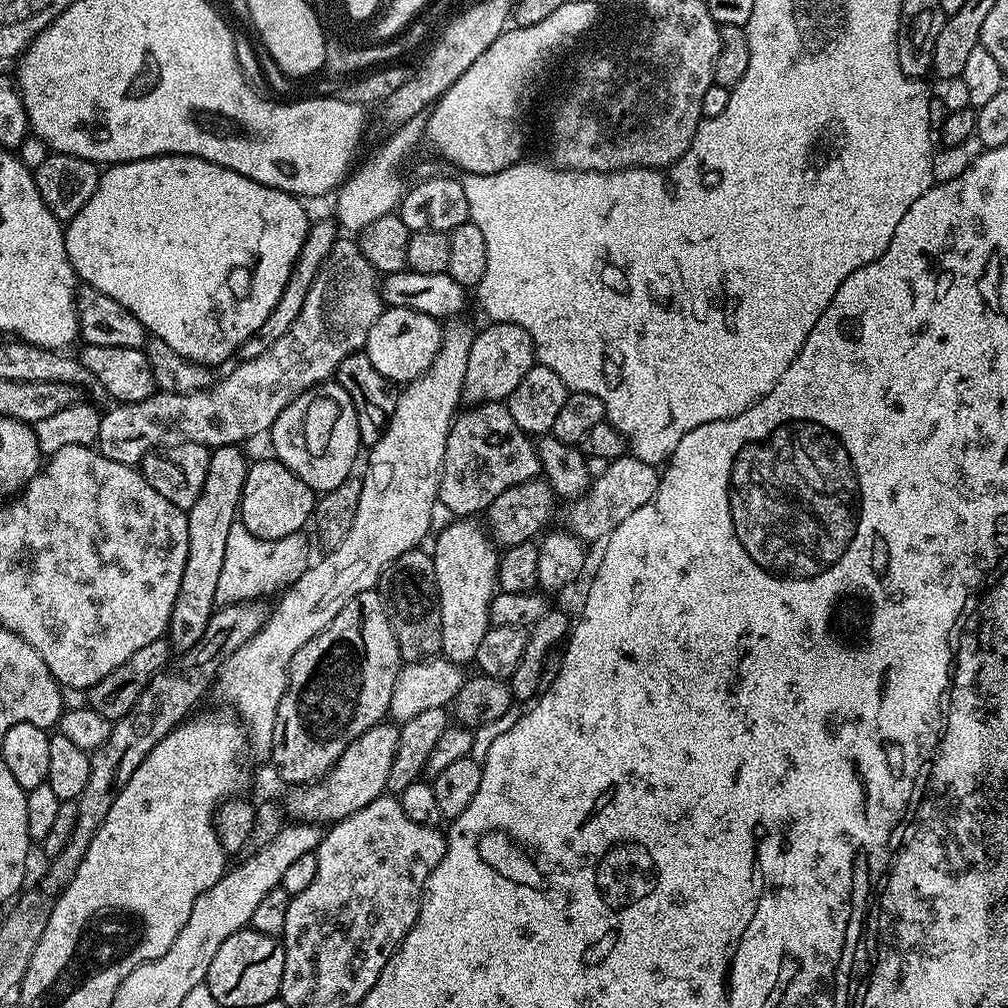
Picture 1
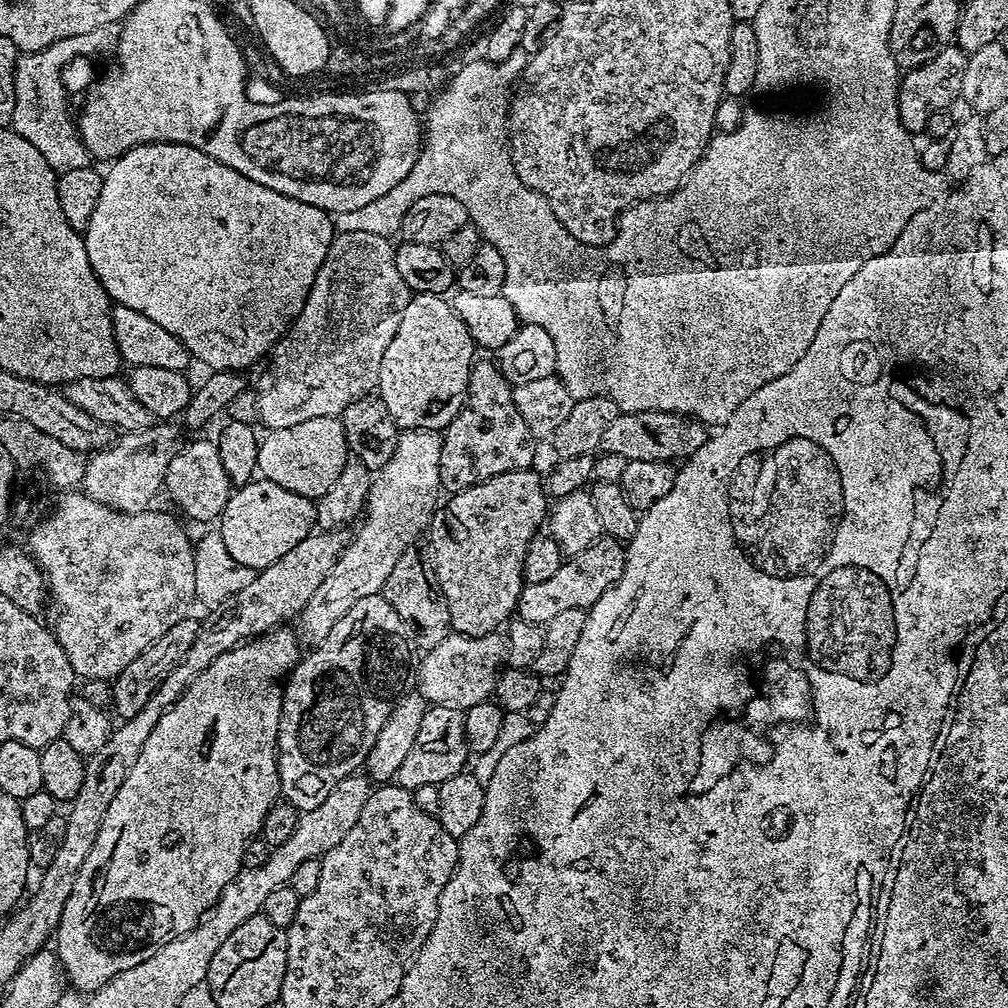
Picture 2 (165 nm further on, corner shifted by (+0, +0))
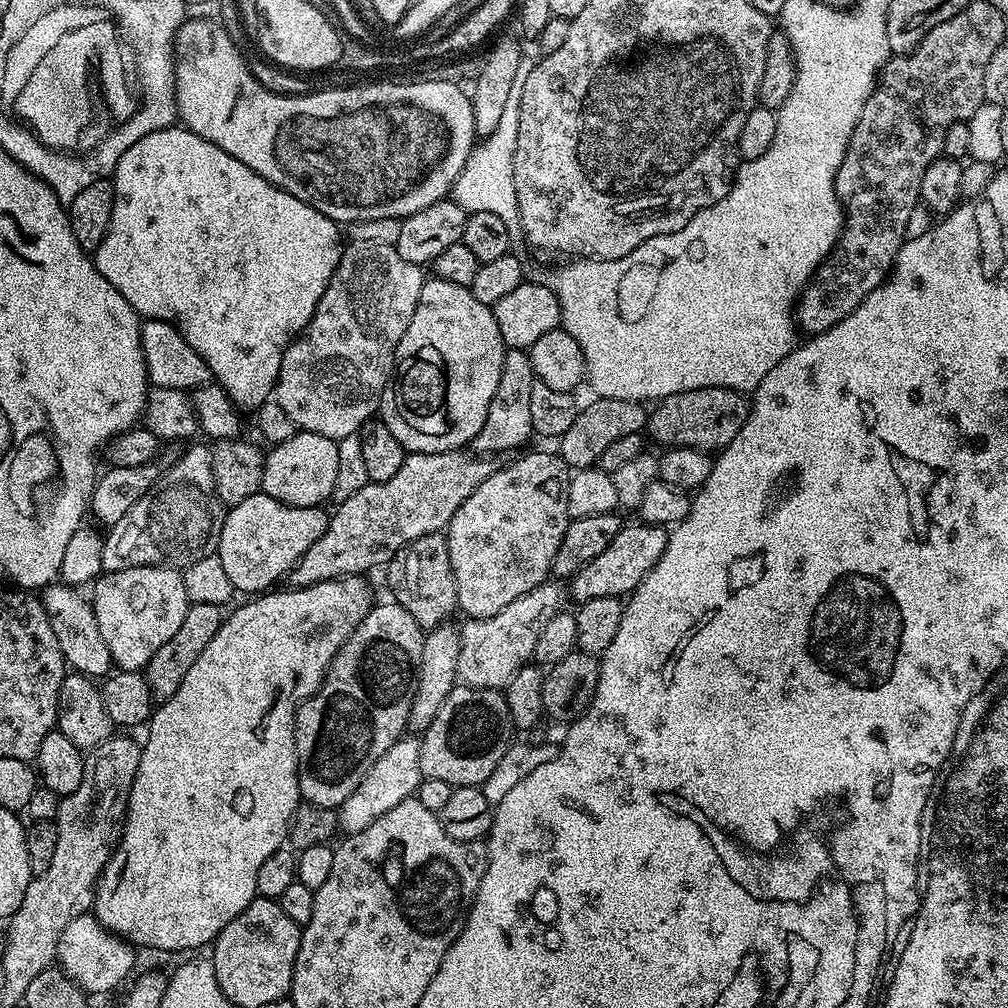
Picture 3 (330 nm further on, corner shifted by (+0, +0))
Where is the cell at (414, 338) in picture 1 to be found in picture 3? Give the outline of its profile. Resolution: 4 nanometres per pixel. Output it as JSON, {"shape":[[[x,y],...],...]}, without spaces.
{"shape":[[[435,278],[425,279],[414,318],[410,318],[410,326],[406,326],[406,334],[402,334],[396,347],[392,378],[378,409],[384,425],[402,442],[405,453],[455,452],[471,445],[478,430],[482,430],[482,422],[486,422],[490,402],[494,402],[505,351],[506,345],[491,307],[478,302],[471,288]]]}

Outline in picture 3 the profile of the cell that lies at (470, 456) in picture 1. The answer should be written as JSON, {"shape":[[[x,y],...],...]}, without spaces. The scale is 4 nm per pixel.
{"shape":[[[508,348],[502,362],[502,378],[498,382],[498,390],[494,390],[494,402],[490,402],[490,410],[486,414],[486,422],[482,422],[482,430],[478,430],[471,442],[471,447],[477,453],[512,452],[515,448],[522,447],[528,439],[533,439],[530,390],[534,390],[537,383],[527,351],[522,348]]]}

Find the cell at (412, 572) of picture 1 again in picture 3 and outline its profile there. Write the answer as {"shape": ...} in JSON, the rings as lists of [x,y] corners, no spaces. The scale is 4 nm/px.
{"shape":[[[444,532],[426,534],[398,550],[395,558],[388,561],[386,571],[388,588],[392,591],[391,599],[402,605],[406,614],[410,614],[420,628],[434,629],[445,623],[451,612],[457,611],[454,570],[450,566],[448,538]]]}

